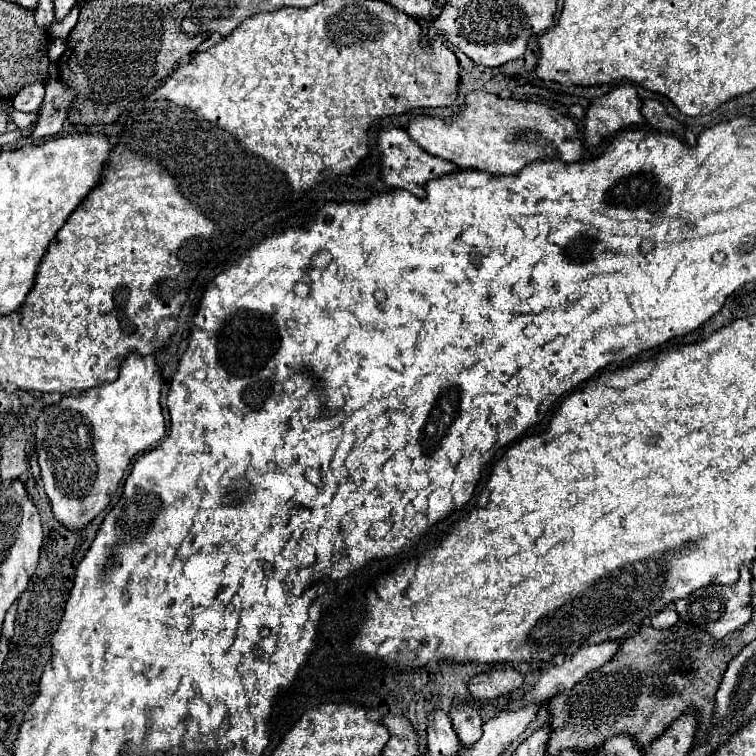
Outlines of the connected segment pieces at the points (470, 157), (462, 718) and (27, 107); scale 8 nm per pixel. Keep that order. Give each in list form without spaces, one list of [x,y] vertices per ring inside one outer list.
[[[470,93],[456,117],[416,117],[408,135],[428,153],[456,163],[464,171],[486,171],[492,175],[516,175],[532,161],[558,159],[574,163],[584,157],[578,127],[570,117],[536,103],[502,99],[490,93]]]
[[[454,701],[454,705],[450,707],[450,719],[464,747],[474,745],[478,741],[478,735],[482,735],[482,717],[472,705],[464,701]]]
[[[30,83],[12,99],[12,105],[16,111],[32,113],[38,111],[42,99],[44,99],[44,83]]]

